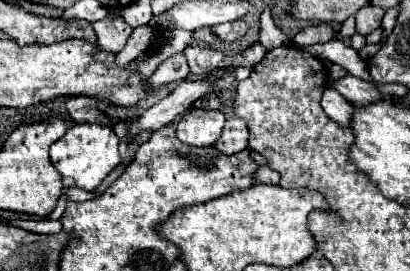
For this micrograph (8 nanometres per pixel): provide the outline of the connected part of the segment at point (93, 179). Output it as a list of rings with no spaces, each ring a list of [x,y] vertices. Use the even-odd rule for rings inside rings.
[[[75,124],[73,128],[67,130],[67,134],[61,140],[57,140],[51,146],[51,162],[63,178],[71,178],[77,188],[93,192],[121,162],[119,138],[107,126]]]

